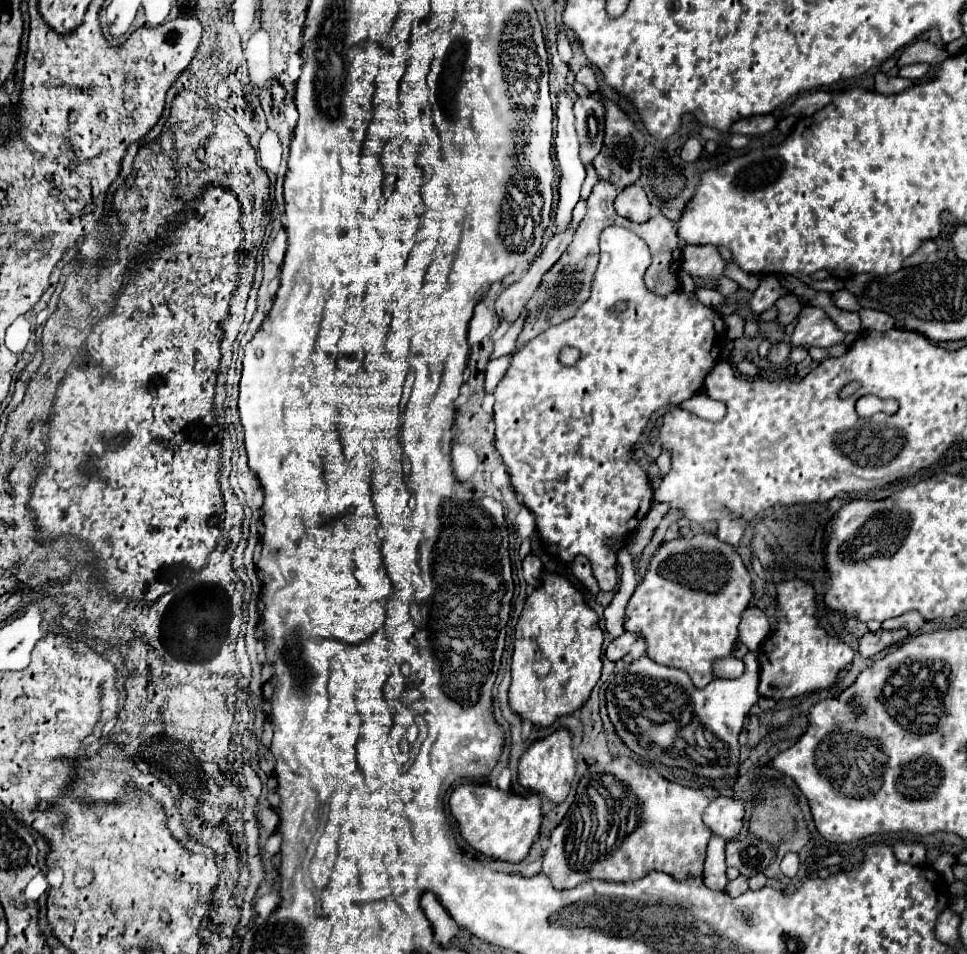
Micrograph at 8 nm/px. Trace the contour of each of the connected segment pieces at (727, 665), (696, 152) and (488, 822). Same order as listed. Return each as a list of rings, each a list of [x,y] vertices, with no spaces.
[[[730,655],[728,659],[720,659],[720,663],[716,663],[714,667],[714,677],[730,677],[736,679],[744,673],[744,661]]]
[[[688,137],[688,141],[682,147],[682,159],[684,161],[696,161],[700,157],[700,151],[702,151],[700,141],[696,137]]]
[[[464,783],[452,791],[448,805],[450,805],[450,813],[458,821],[458,829],[464,841],[472,845],[476,851],[492,859],[500,859],[508,863],[522,861],[540,833],[540,823],[542,823],[540,795],[522,797],[522,795],[506,793],[492,785]]]

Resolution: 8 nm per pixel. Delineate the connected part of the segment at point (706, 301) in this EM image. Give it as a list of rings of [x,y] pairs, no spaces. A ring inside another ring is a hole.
[[[698,287],[696,295],[698,295],[698,301],[702,305],[706,305],[710,309],[716,309],[716,311],[720,311],[718,307],[724,303],[724,297],[716,289],[702,289],[702,287]]]

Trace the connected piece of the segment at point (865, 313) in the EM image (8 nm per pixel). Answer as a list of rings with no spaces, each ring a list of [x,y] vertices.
[[[860,309],[860,319],[862,319],[862,329],[872,329],[872,331],[888,331],[896,323],[890,315],[876,309]]]

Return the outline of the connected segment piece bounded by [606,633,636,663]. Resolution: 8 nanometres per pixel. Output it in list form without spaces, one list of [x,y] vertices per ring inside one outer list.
[[[628,633],[616,637],[616,639],[608,645],[608,649],[606,649],[606,657],[608,657],[610,661],[614,661],[614,663],[620,661],[620,659],[630,651],[630,647],[632,647],[634,641],[636,641],[636,635],[628,635]]]

